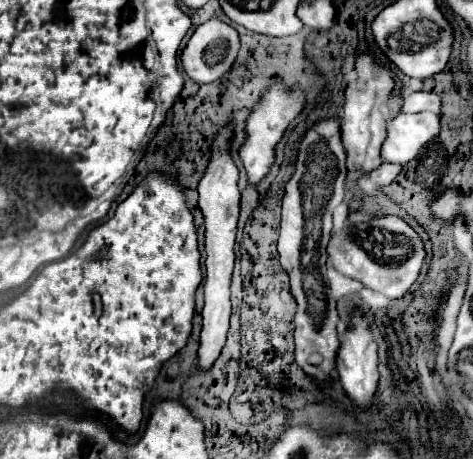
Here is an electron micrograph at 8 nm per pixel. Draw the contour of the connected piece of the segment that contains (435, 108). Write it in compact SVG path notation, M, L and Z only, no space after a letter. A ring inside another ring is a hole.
M414 92L414 94L404 98L402 112L424 112L424 110L430 110L430 112L440 114L440 108L442 108L442 100L440 100L438 94L434 94L434 92Z

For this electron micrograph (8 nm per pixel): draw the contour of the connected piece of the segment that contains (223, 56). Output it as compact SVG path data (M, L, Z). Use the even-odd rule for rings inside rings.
M212 18L208 22L204 22L202 26L198 26L186 46L186 50L182 52L182 64L184 64L184 70L186 74L194 80L194 82L200 82L200 84L208 84L208 82L214 82L218 80L224 72L230 70L230 66L234 64L236 60L236 54L238 54L238 48L240 48L240 38L238 38L238 32L218 20L218 18Z

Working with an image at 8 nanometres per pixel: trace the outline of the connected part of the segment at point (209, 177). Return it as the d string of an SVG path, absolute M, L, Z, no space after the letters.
M232 124L224 126L216 140L212 142L212 158L208 170L198 186L200 192L200 210L204 214L206 226L206 282L204 282L204 310L202 310L202 334L200 334L200 366L208 370L212 362L220 356L222 346L226 344L228 318L230 318L230 276L234 268L234 238L238 222L238 168L234 166L228 154L228 142L232 138Z

